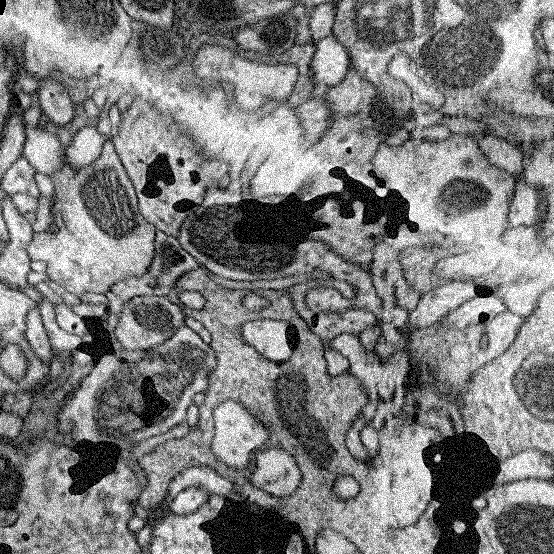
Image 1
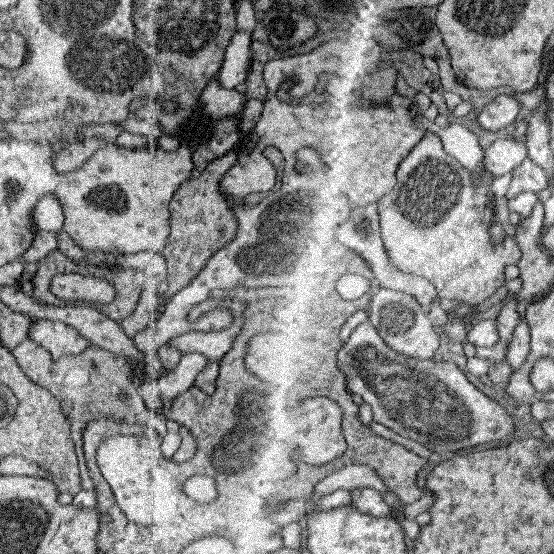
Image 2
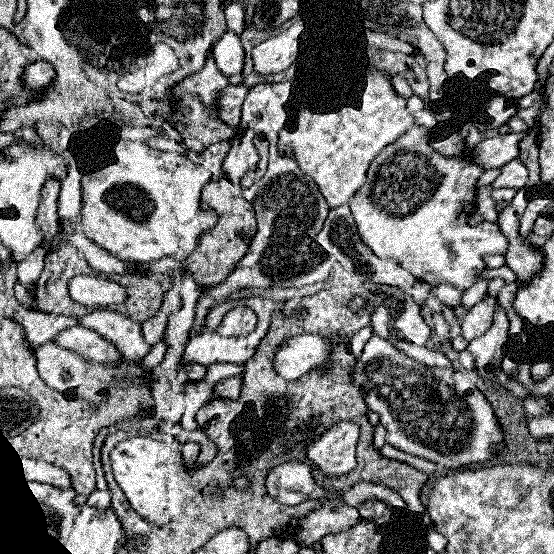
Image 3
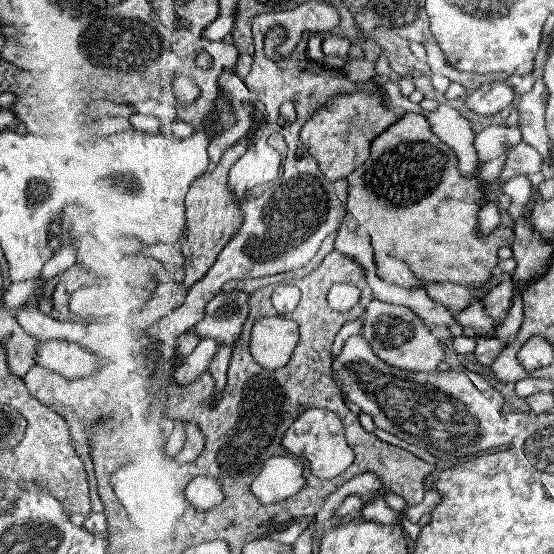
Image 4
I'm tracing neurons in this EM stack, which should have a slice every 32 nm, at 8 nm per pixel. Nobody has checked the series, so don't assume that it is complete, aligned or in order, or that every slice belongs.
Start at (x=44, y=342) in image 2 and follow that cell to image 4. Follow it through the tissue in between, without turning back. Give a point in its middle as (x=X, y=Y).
(x=73, y=363)

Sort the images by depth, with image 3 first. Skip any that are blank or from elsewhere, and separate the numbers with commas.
3, 1, 2, 4

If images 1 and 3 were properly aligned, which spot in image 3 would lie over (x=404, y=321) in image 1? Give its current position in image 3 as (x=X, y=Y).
(x=155, y=353)

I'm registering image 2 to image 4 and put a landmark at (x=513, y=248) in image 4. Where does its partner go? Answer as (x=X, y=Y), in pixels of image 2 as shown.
(x=519, y=266)

